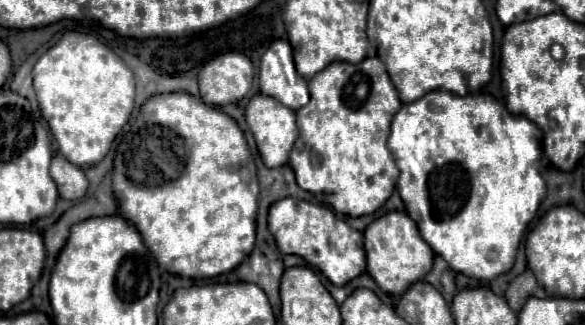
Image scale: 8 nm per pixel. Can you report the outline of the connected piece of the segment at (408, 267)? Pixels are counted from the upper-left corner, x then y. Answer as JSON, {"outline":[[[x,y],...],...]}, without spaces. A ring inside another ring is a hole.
{"outline":[[[389,211],[365,229],[365,253],[367,273],[389,295],[401,295],[411,283],[423,279],[431,271],[435,257],[427,241],[419,235],[415,221],[403,211]]]}

